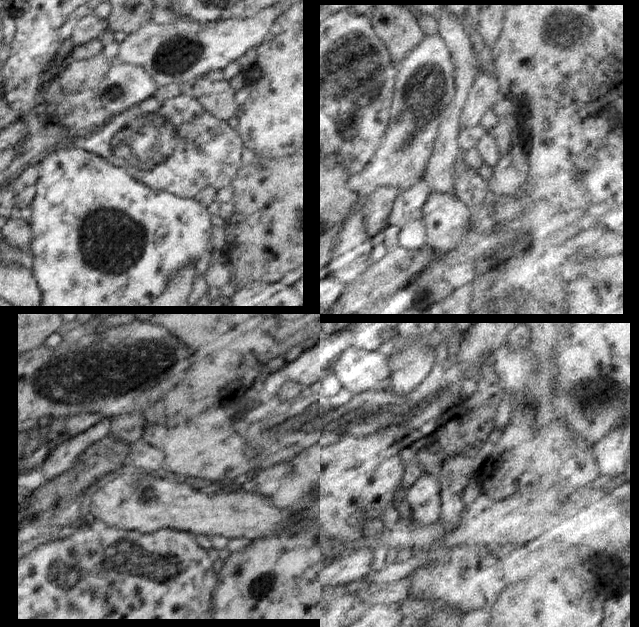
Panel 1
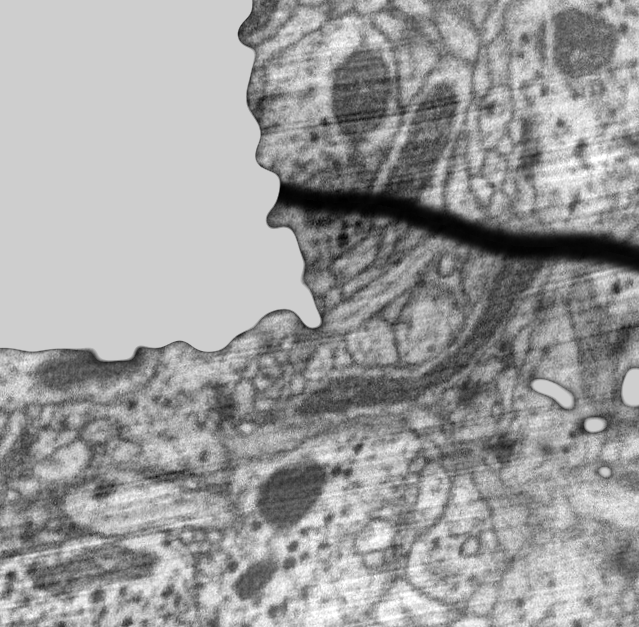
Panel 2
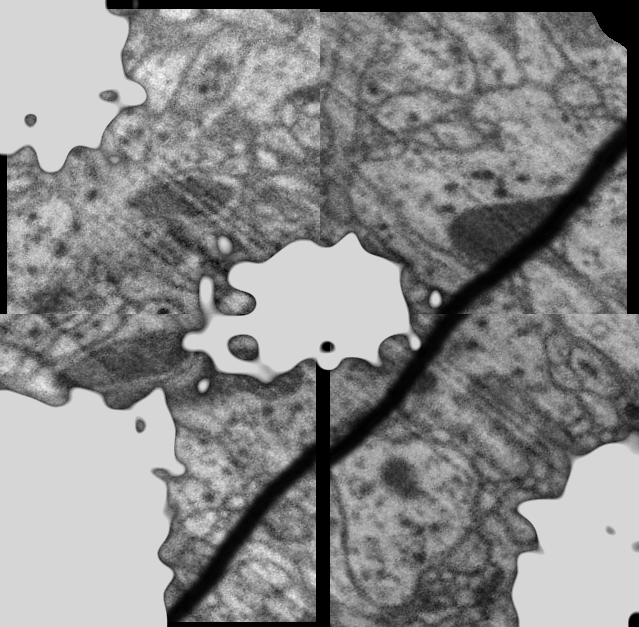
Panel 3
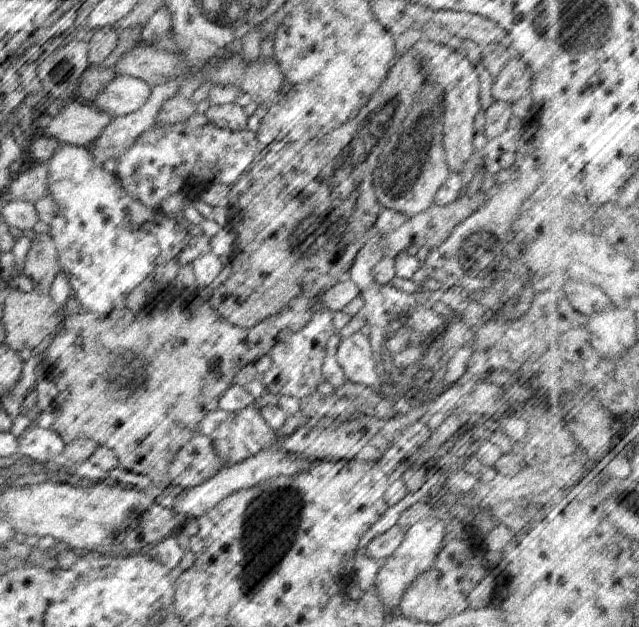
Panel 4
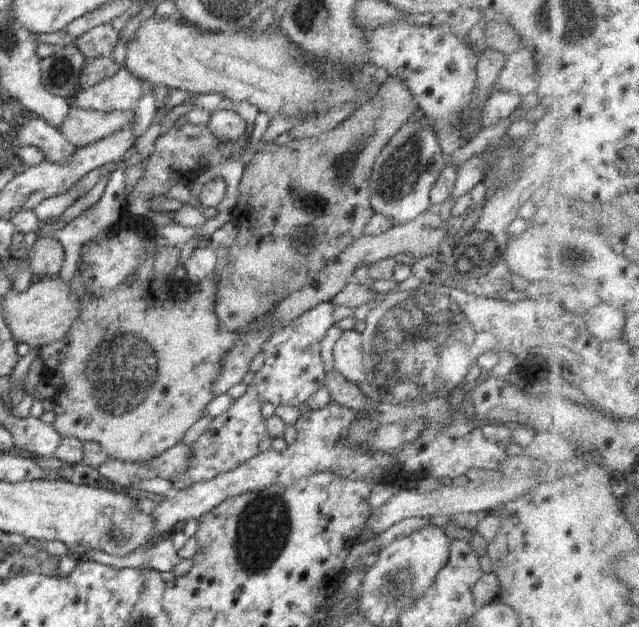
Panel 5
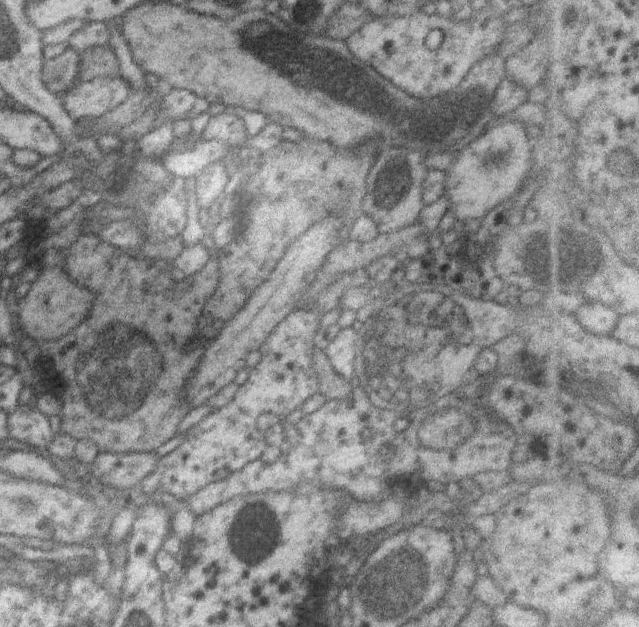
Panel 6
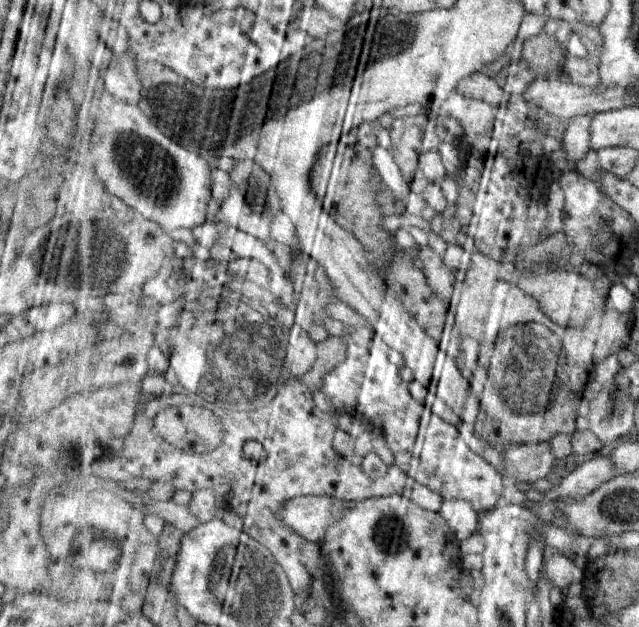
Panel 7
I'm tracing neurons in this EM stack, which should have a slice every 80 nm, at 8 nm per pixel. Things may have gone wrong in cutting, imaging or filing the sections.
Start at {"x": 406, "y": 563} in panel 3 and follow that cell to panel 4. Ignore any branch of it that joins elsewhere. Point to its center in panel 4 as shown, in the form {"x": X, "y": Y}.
{"x": 108, "y": 245}

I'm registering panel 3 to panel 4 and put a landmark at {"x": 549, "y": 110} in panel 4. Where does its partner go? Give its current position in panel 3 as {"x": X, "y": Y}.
{"x": 26, "y": 295}

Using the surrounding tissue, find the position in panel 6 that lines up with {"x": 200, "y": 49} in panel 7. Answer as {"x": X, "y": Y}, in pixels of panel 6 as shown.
{"x": 438, "y": 49}

